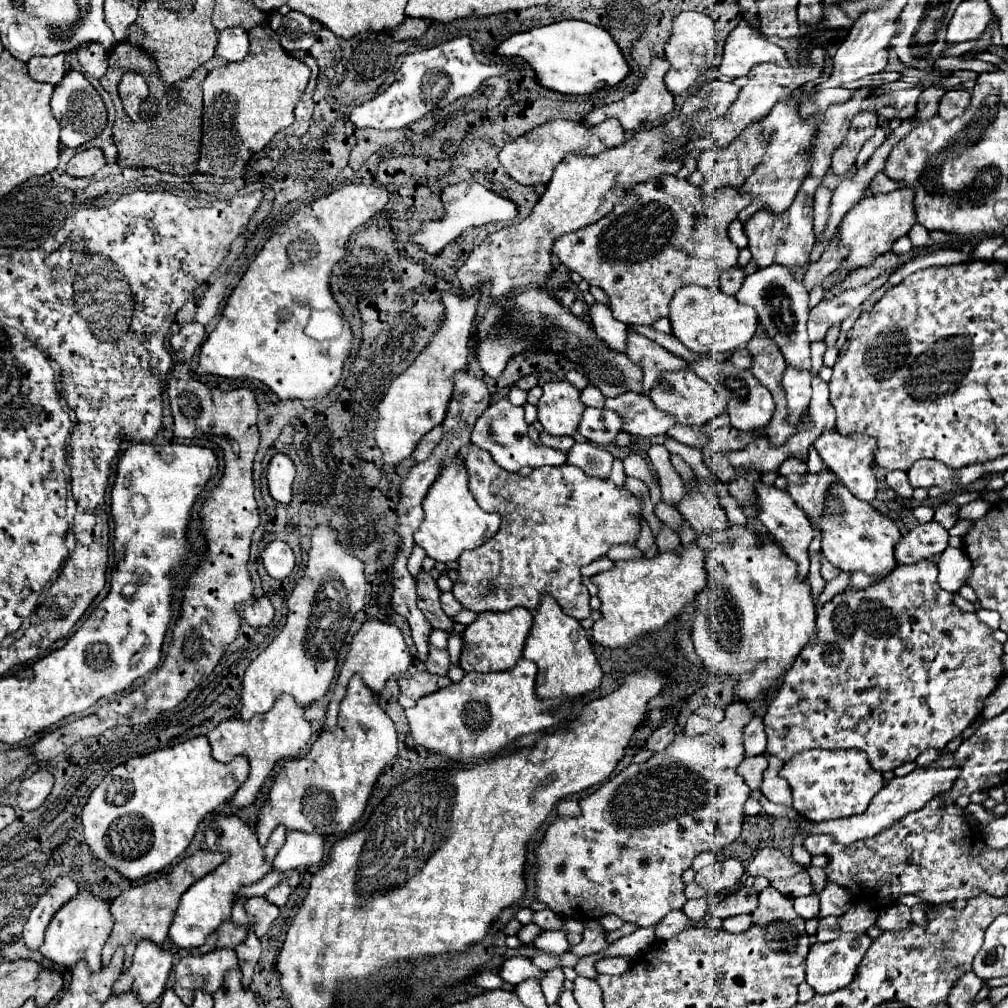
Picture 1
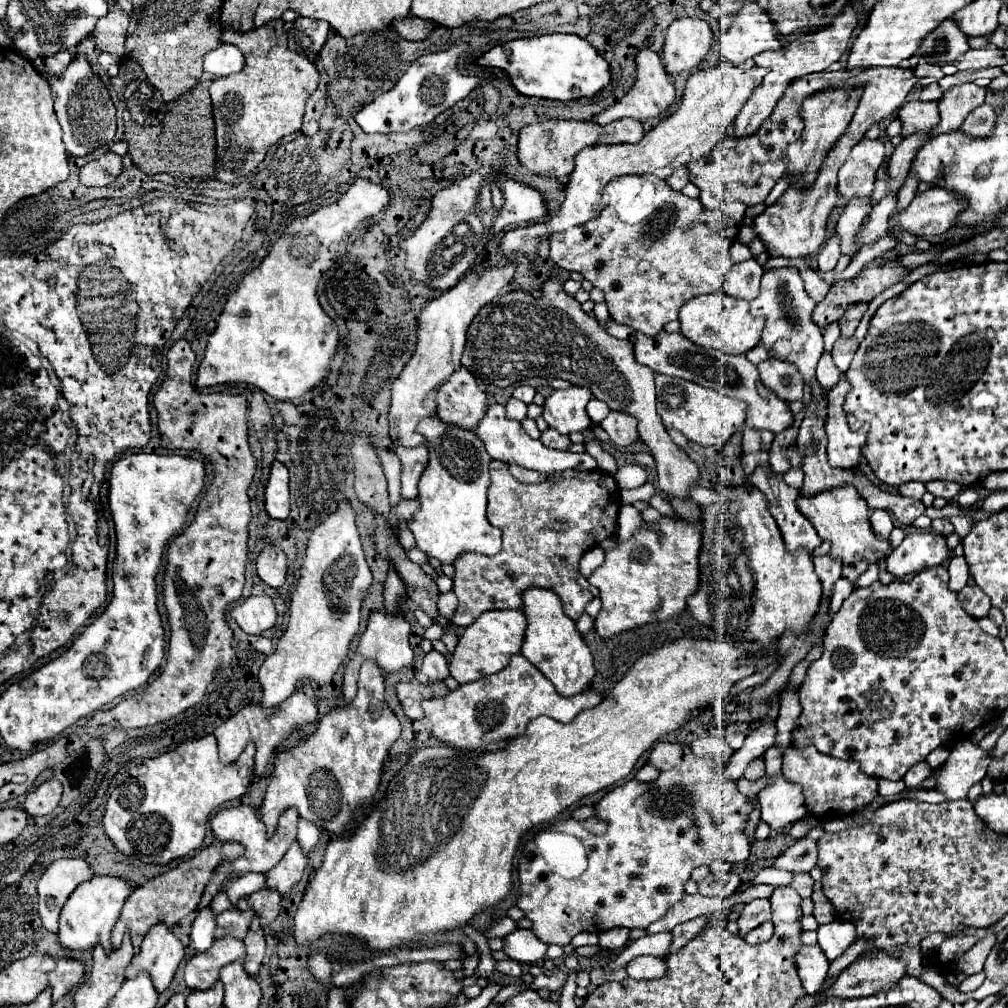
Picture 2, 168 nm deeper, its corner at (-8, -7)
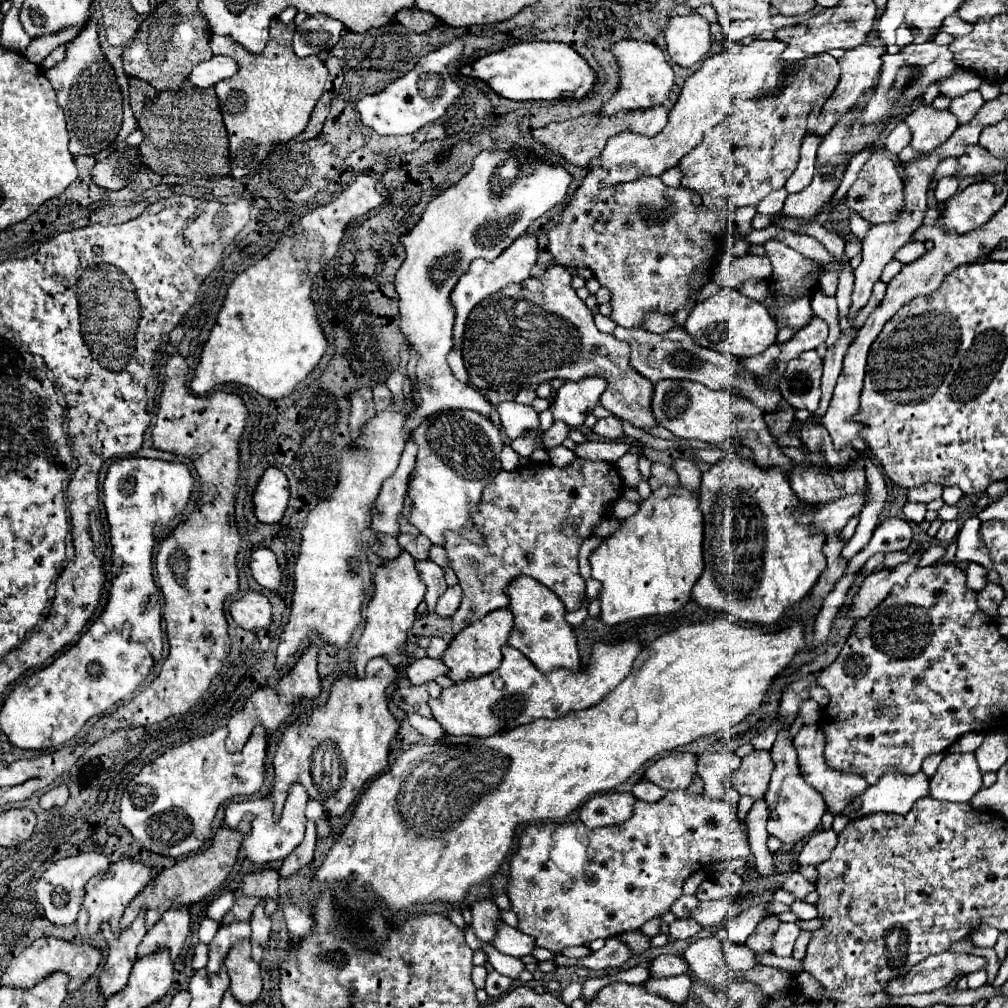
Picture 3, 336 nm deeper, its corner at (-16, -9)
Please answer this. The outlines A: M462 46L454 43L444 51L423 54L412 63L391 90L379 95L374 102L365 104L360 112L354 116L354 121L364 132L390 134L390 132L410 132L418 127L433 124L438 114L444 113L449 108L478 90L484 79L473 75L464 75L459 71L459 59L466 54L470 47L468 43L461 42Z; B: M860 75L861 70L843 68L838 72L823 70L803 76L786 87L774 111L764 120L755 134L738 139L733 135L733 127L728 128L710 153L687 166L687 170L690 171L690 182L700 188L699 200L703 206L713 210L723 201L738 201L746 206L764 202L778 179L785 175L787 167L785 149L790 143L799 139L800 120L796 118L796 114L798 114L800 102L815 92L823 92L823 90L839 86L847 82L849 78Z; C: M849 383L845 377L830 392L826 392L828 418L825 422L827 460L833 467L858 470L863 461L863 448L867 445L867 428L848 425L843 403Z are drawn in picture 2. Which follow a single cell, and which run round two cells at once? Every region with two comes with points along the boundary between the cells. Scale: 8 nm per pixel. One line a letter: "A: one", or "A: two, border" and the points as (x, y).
A: one
B: one
C: one

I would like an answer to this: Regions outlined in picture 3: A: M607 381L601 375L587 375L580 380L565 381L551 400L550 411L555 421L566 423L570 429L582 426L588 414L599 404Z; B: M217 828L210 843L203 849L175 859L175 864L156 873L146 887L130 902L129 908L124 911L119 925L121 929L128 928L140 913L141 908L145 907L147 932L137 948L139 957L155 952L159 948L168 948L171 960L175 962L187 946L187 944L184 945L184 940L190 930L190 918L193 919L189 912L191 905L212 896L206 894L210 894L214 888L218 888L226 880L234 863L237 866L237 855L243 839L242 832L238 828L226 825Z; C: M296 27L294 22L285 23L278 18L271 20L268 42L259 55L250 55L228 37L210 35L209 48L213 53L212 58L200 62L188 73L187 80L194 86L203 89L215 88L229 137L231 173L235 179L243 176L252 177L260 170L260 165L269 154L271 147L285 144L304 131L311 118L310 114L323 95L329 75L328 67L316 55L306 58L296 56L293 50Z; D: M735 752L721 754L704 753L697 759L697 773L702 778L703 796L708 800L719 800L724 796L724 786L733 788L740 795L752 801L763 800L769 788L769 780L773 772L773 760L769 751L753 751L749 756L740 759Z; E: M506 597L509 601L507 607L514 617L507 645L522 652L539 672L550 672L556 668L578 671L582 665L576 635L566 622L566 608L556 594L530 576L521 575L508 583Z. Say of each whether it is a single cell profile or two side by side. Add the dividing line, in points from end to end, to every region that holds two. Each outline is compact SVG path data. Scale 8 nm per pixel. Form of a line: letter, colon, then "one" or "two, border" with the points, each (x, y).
A: one
B: two, border (189, 908), (186, 905), (169, 907), (159, 917), (159, 920), (147, 929)
C: two, border (213, 55), (228, 55), (237, 65), (237, 70), (233, 75), (221, 79), (212, 86)
D: two, border (741, 759), (740, 765), (723, 781), (724, 785)
E: one

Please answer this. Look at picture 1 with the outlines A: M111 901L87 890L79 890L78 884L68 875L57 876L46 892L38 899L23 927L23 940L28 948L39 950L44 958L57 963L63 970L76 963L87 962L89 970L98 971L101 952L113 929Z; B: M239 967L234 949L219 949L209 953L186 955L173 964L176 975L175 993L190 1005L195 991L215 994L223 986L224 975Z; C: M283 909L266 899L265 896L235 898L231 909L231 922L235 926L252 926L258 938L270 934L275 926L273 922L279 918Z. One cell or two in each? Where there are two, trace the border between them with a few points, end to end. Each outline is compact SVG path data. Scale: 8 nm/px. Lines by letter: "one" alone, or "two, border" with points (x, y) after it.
A: two, border (78, 889), (51, 917), (44, 932), (44, 938), (38, 947), (39, 949)
B: one
C: one

